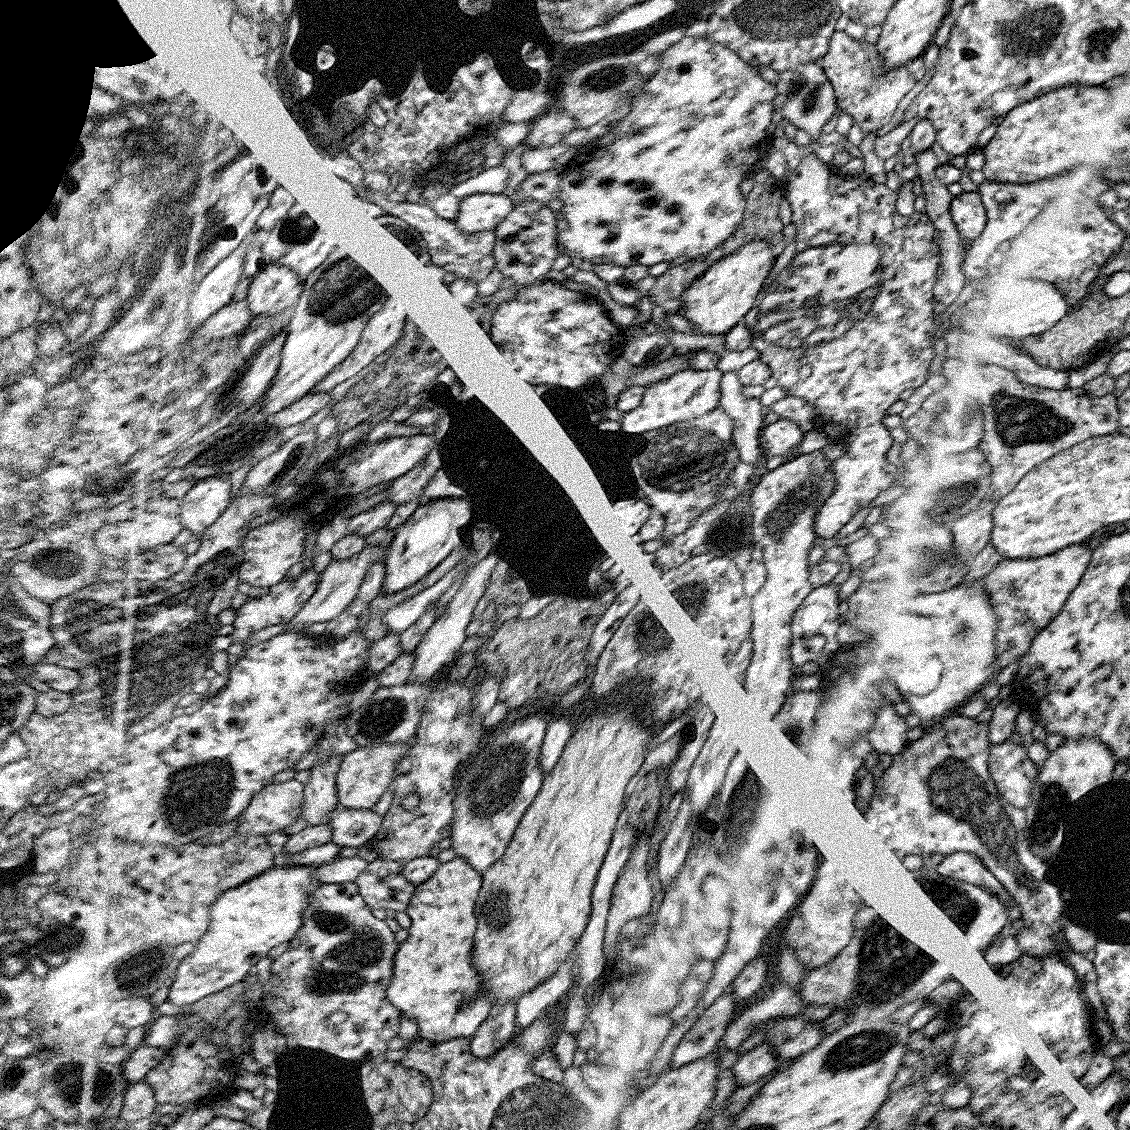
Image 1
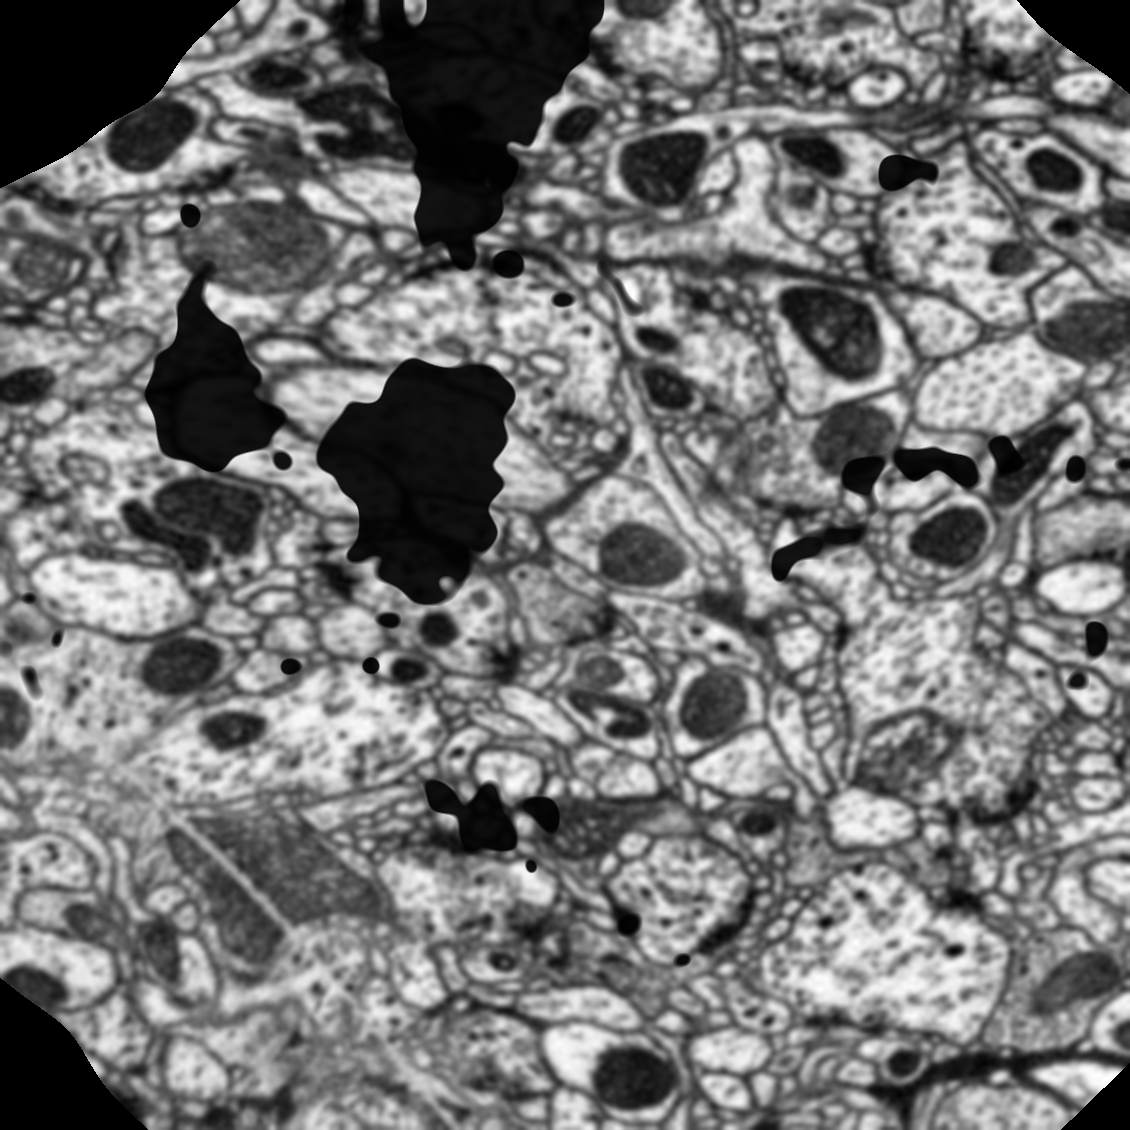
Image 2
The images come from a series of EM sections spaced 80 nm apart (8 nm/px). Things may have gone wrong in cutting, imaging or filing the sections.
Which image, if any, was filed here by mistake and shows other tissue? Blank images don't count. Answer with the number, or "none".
none

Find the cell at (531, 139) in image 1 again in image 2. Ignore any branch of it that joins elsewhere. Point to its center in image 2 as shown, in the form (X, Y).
(860, 1073)

